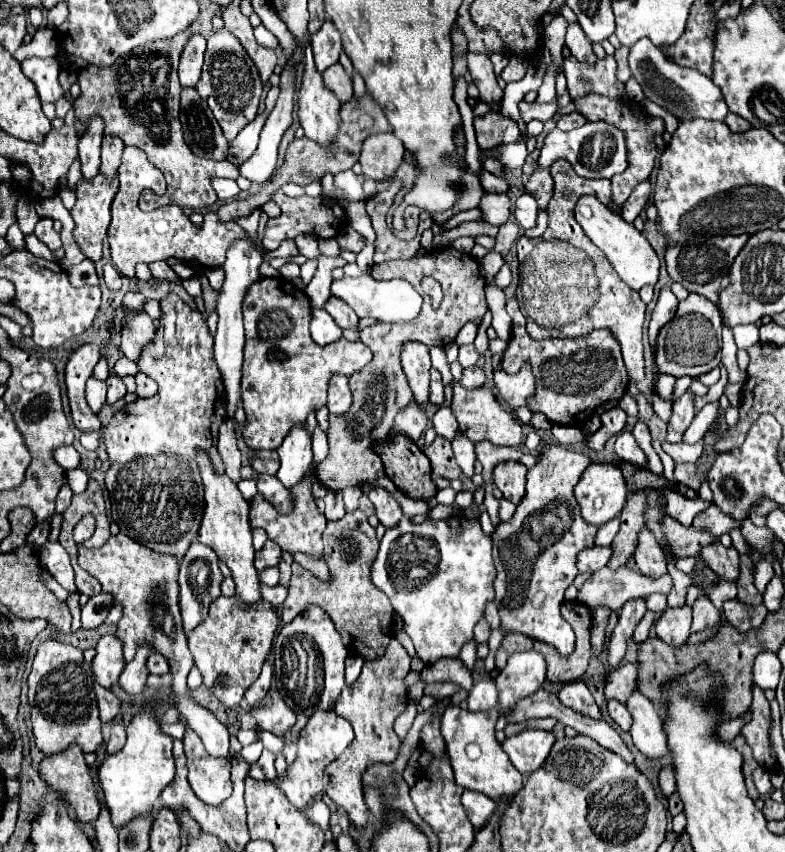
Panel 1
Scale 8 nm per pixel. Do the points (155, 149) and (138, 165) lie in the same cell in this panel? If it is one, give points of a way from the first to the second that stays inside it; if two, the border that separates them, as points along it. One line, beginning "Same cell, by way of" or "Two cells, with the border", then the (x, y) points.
Two cells, with the border (124, 147), (136, 146), (140, 148), (147, 154), (151, 164), (165, 175), (165, 180), (167, 180), (167, 191), (165, 194), (158, 196), (153, 191)

